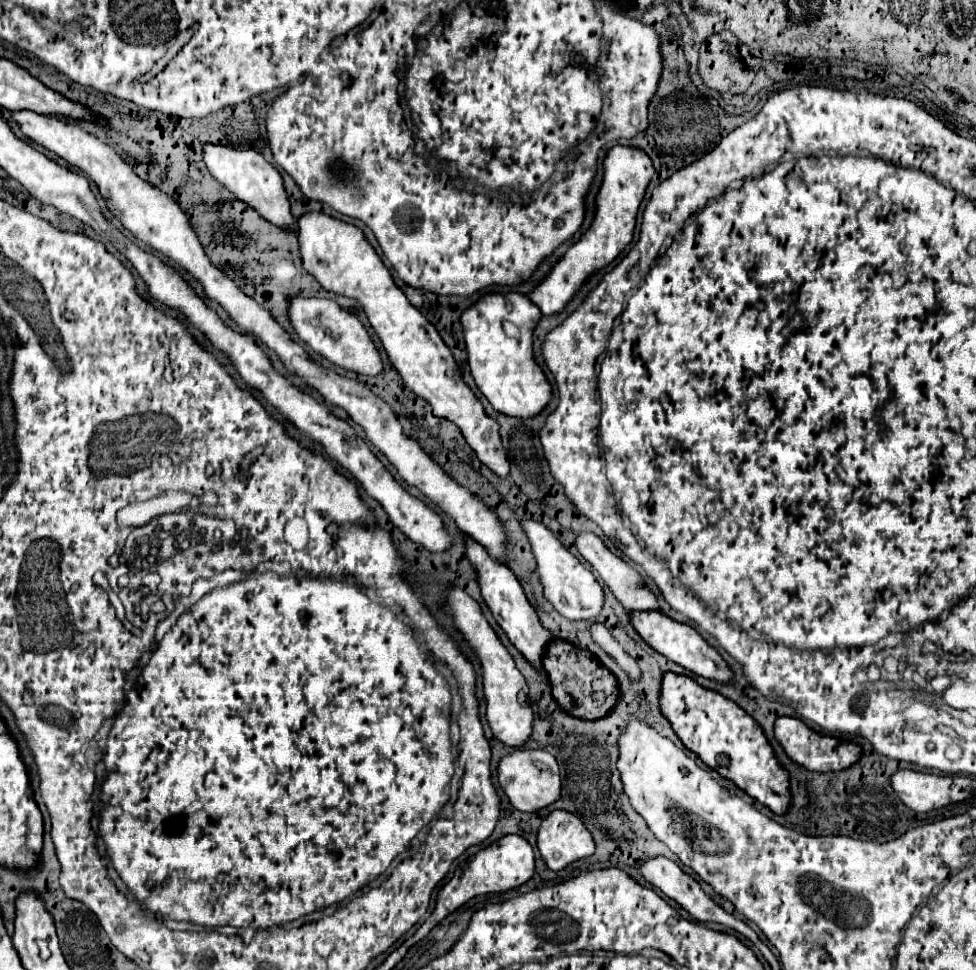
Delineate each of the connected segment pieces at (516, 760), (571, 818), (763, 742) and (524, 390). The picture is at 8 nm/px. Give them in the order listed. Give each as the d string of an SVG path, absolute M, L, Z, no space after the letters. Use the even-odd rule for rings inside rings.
M527 748L513 750L511 754L499 760L497 776L499 776L499 784L503 792L507 794L511 806L521 812L535 812L539 808L545 808L551 802L555 802L561 794L557 760L545 750L527 750Z
M555 808L539 826L537 848L551 870L561 870L569 862L591 856L595 842L579 816Z
M665 672L661 678L659 708L685 748L695 752L709 768L735 782L745 794L767 806L771 812L785 814L789 808L789 774L777 762L761 726L743 708L719 692L703 688L695 678L673 672ZM717 754L727 754L731 764L727 768L717 766Z
M489 292L461 314L461 328L467 348L467 362L473 380L491 406L507 416L531 418L539 414L551 400L551 386L543 370L533 358L533 328L541 310L519 292ZM505 322L517 326L517 336L509 336L503 328Z

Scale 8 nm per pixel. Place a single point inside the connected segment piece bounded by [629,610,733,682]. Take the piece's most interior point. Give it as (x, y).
(678, 642)

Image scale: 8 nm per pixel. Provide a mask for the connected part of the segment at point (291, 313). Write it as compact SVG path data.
M295 296L289 300L287 318L289 318L295 334L301 338L301 342L311 346L317 354L327 358L331 364L341 366L349 372L371 374L371 376L375 376L383 370L381 356L377 354L377 348L371 342L365 326L359 322L359 318L355 314L341 308L337 302L327 300L327 298Z

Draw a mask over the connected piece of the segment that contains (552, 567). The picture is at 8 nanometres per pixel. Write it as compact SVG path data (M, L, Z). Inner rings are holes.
M521 520L521 528L531 544L531 550L537 560L537 576L543 584L545 598L553 604L553 608L569 618L569 620L589 620L599 614L603 606L603 588L595 580L595 576L553 536L553 532L535 520Z

